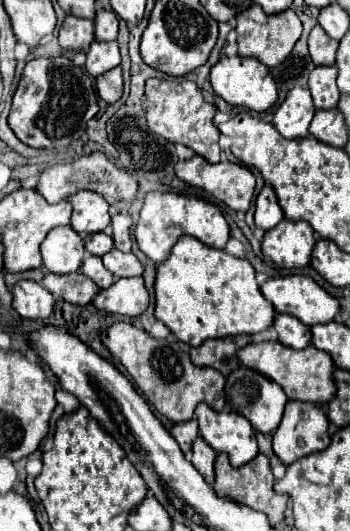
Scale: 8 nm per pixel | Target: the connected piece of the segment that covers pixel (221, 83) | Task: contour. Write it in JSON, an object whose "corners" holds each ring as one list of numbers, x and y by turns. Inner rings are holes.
{"corners":[[235,56,235,58,221,58,209,74,209,82,215,90,217,96,221,96,225,102,233,104,233,106,245,106,249,110,255,112,265,112,267,108,271,108,277,100,277,88,275,82,267,70,265,64,261,64,257,58,243,58,243,56]]}

